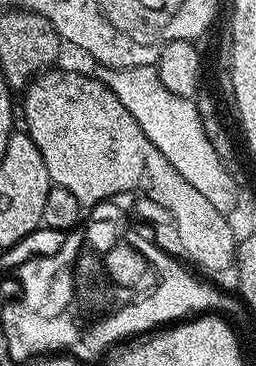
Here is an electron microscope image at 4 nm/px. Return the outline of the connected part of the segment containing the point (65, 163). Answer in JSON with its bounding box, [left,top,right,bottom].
[22,69,238,271]

